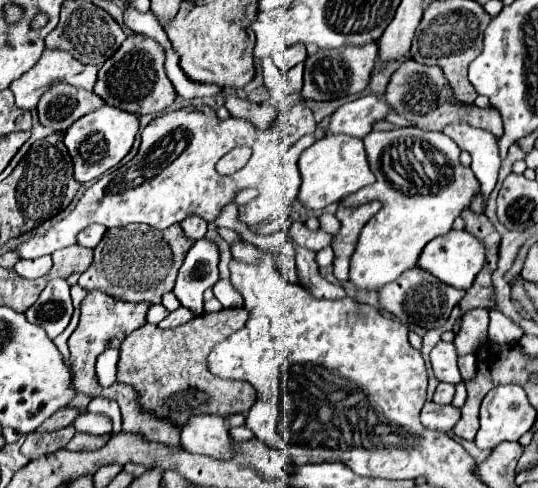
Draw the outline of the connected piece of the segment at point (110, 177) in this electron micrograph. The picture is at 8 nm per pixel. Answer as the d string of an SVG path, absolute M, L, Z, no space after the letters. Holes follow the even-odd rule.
M202 104L202 106L186 106L186 108L180 108L180 110L166 112L166 114L158 116L158 118L154 118L142 130L140 150L130 162L126 162L122 168L118 168L114 172L106 172L96 184L92 184L82 194L76 208L64 220L60 220L44 236L30 238L26 244L18 246L16 252L20 254L20 258L38 258L38 256L52 254L58 248L66 248L66 246L74 244L78 232L82 232L86 226L90 226L94 222L104 224L106 228L116 228L116 226L126 226L126 224L138 222L138 224L148 224L148 226L158 228L158 230L164 230L164 228L168 228L168 226L172 226L176 222L182 222L184 218L188 218L192 214L204 218L206 222L212 222L216 218L216 214L220 212L220 208L226 206L228 202L232 202L232 196L234 196L236 190L256 186L260 182L260 174L254 174L254 172L260 172L266 164L272 162L272 158L286 152L298 138L302 138L306 134L314 134L316 126L318 124L316 124L316 120L312 116L312 110L308 106L304 106L304 104L296 104L296 106L288 108L288 110L278 110L276 120L266 130L260 130L252 122L248 122L244 118L236 118L236 116L230 116L228 120L220 120L216 116L216 112L206 104ZM236 146L250 146L252 148L250 164L246 164L234 176L220 176L216 172L216 162Z

